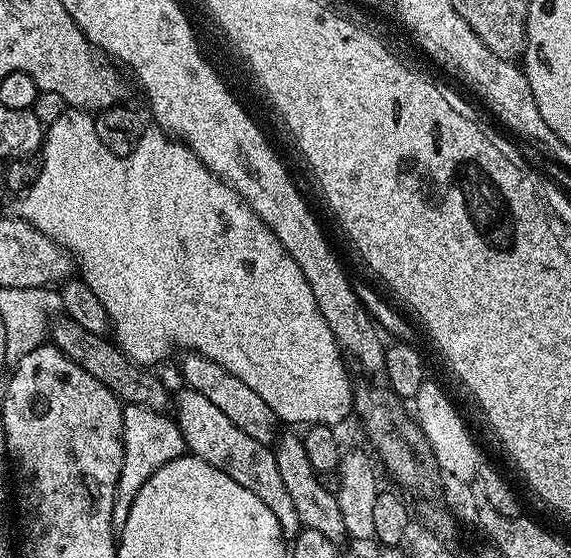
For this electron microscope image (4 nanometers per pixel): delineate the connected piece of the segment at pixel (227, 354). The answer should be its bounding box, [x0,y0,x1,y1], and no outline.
[21,108,355,428]

